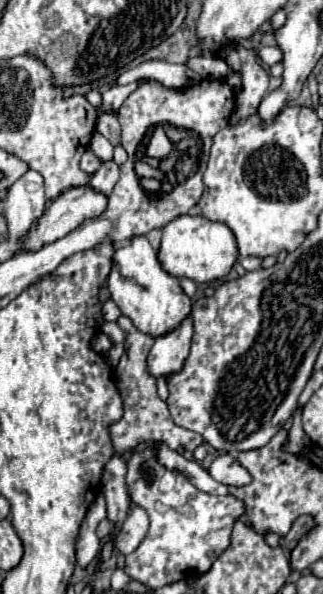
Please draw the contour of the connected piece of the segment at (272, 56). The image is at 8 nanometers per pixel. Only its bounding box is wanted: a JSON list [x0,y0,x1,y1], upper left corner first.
[254,46,282,66]

